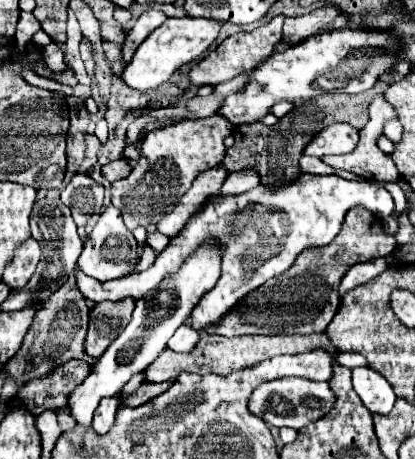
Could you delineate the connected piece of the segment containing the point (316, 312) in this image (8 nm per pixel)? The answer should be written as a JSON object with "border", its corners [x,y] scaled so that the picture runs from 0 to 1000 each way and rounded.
{"border":[[[877,451],[839,460],[819,512],[786,538],[733,547],[713,573],[665,608],[627,621],[607,643],[593,643],[520,704],[520,712],[492,712],[501,725],[569,734],[569,730],[752,730],[786,721],[819,669],[814,621],[829,590],[848,573],[877,573],[901,560],[930,560],[949,547],[954,521],[925,503],[925,490],[906,468]]]}

